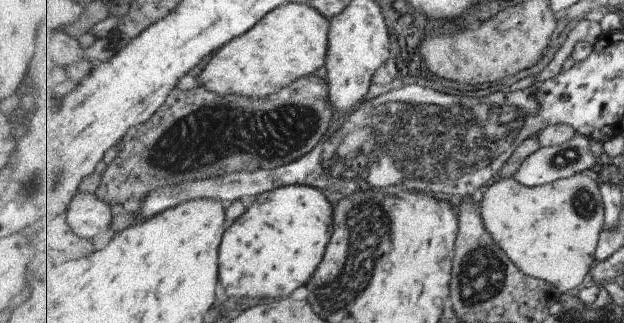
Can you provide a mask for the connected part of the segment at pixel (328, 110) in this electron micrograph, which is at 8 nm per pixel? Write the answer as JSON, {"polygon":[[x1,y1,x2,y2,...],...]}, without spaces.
{"polygon":[[314,75,295,80,278,94,261,100,217,95,200,86,189,91,175,88,166,106,160,108,144,124,133,128,119,142,118,154,105,166,94,193,110,206,123,206,125,214,142,214,144,196,165,185,228,176,228,173,258,172,260,169,281,167,308,153,313,154,322,145,322,140,336,117,335,110,328,81]]}

